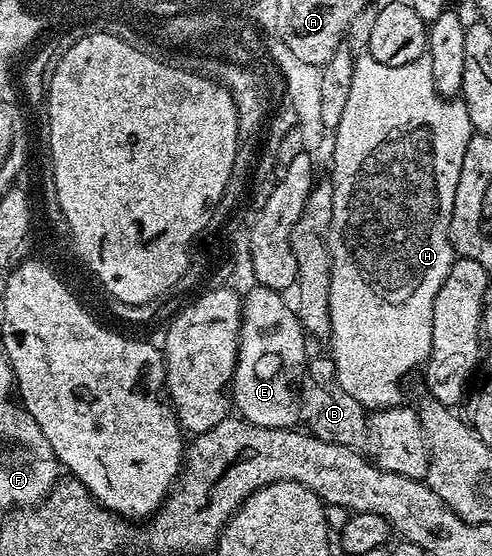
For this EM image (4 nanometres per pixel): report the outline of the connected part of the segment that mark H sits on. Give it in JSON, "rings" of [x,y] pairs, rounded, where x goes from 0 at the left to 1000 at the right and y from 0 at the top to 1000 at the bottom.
{"rings":[[[734,95],[720,104],[713,169],[705,173],[705,189],[697,194],[697,218],[689,218],[677,250],[677,309],[673,320],[681,340],[681,376],[673,383],[669,414],[669,446],[673,448],[675,487],[673,525],[667,536],[673,563],[669,642],[683,660],[683,682],[693,700],[703,701],[736,732],[760,739],[809,730],[815,723],[815,685],[850,656],[858,658],[872,644],[876,624],[876,585],[882,563],[884,534],[925,464],[921,435],[913,424],[917,383],[925,369],[925,340],[933,333],[933,311],[941,304],[941,275],[963,246],[957,210],[935,176],[898,178],[884,160],[876,138],[876,110],[870,97],[852,101],[827,117],[797,121],[762,110],[748,95]]]}

